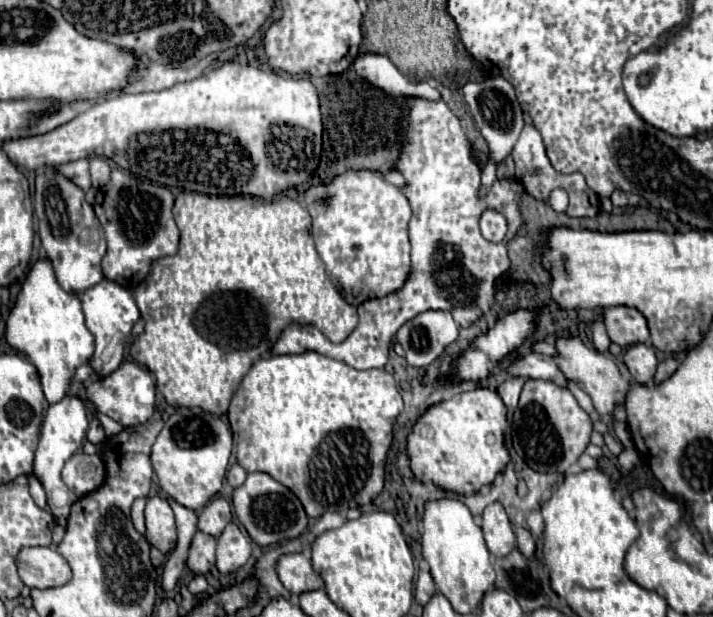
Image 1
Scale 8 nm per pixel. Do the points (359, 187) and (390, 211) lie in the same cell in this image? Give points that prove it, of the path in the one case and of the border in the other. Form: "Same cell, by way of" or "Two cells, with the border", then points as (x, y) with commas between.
Same cell, by way of (374, 178)

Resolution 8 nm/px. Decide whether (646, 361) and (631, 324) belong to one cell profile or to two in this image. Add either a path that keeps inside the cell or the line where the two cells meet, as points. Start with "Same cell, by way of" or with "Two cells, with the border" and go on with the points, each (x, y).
Two cells, with the border (625, 350), (627, 350), (630, 346), (636, 344), (651, 345)

